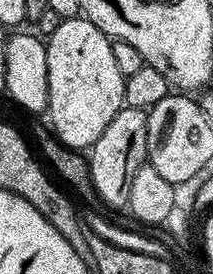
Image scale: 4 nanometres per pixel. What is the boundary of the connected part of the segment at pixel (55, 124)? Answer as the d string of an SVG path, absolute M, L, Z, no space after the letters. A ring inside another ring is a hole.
M85 16L66 17L57 22L46 41L48 55L48 110L49 128L55 137L70 149L86 151L96 143L105 127L114 116L123 109L124 83L120 67L116 67L116 58L112 56L111 38L101 33Z

